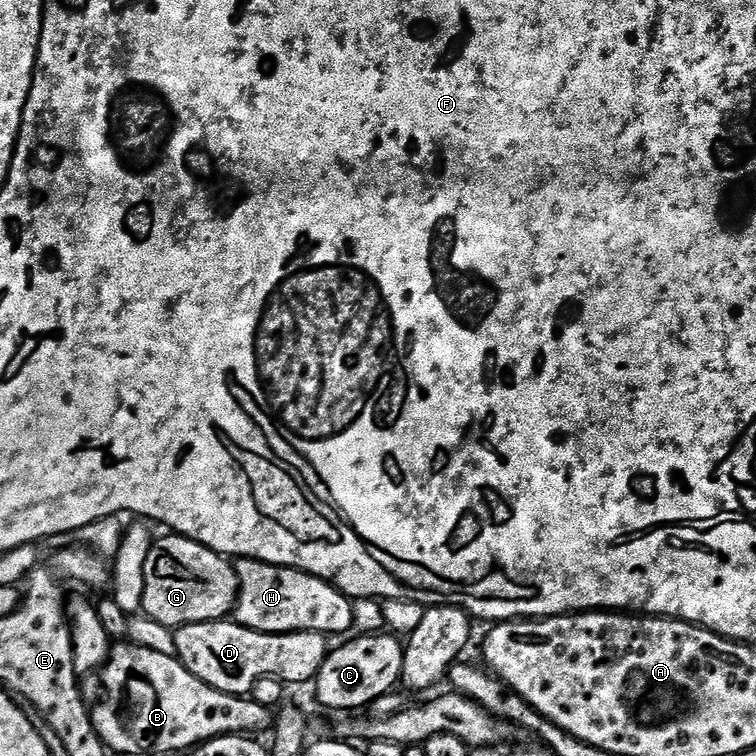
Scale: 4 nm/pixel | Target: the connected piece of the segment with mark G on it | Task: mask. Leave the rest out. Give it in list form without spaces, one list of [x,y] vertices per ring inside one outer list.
[[[164,535],[168,536],[159,537],[146,558],[143,615],[173,630],[184,624],[225,619],[240,595],[233,561],[185,536]]]

